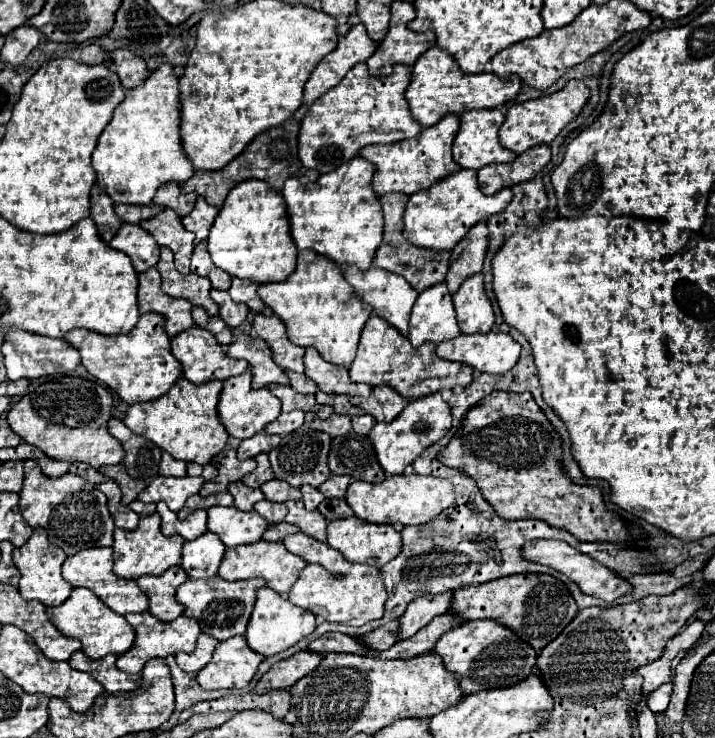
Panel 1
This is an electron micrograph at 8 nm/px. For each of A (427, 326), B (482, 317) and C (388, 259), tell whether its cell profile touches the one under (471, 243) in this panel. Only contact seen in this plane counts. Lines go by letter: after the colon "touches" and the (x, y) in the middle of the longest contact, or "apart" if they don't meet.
A: touches (447, 288)
B: touches (465, 280)
C: touches (448, 266)

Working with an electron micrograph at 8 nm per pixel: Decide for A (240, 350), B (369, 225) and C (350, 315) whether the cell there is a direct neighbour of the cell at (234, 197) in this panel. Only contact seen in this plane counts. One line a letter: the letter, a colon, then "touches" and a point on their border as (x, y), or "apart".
A: apart
B: touches (289, 221)
C: touches (288, 275)

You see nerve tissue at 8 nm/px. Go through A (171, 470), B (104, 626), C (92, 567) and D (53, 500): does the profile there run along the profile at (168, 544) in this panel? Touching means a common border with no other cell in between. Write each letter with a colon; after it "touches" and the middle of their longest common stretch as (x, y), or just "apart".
A: apart
B: apart
C: touches (114, 572)
D: touches (113, 537)

